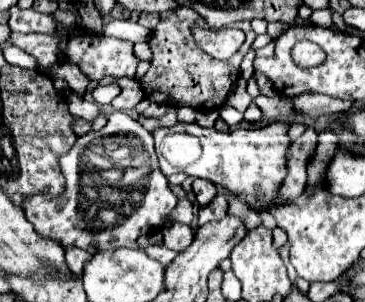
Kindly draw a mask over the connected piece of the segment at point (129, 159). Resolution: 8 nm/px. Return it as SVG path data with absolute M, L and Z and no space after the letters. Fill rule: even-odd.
M124 112L110 114L108 124L100 132L90 132L86 136L80 136L78 142L74 144L74 148L68 154L60 156L60 166L62 166L62 174L66 178L66 192L62 196L58 196L58 200L44 200L44 196L26 198L26 204L22 208L24 208L26 218L34 224L34 230L40 236L44 236L48 240L54 240L54 242L62 244L64 248L66 246L78 246L82 250L88 250L90 254L96 254L96 250L106 250L106 248L122 248L122 246L132 248L136 244L136 240L138 240L140 234L150 234L150 232L158 230L160 224L162 224L162 220L166 220L166 216L172 212L172 208L178 202L178 198L168 188L166 176L158 168L158 158L154 154L154 138L152 138L152 134L146 128L142 128L142 124L138 120L130 118ZM130 168L136 170L136 180L128 180L128 182L116 180L118 178L118 174L114 174L116 170L120 170L124 174ZM102 186L112 186L112 188L128 188L130 186L132 188L128 192L130 198L124 198L122 202L110 202L110 200L106 200L106 198L102 198L98 194L98 190ZM104 208L110 208L116 214L124 216L124 222L120 222L120 224L116 224L112 228L100 228L100 226L96 228L96 216ZM80 218L84 218L86 222L92 222L92 228L86 230L84 226L80 226Z

